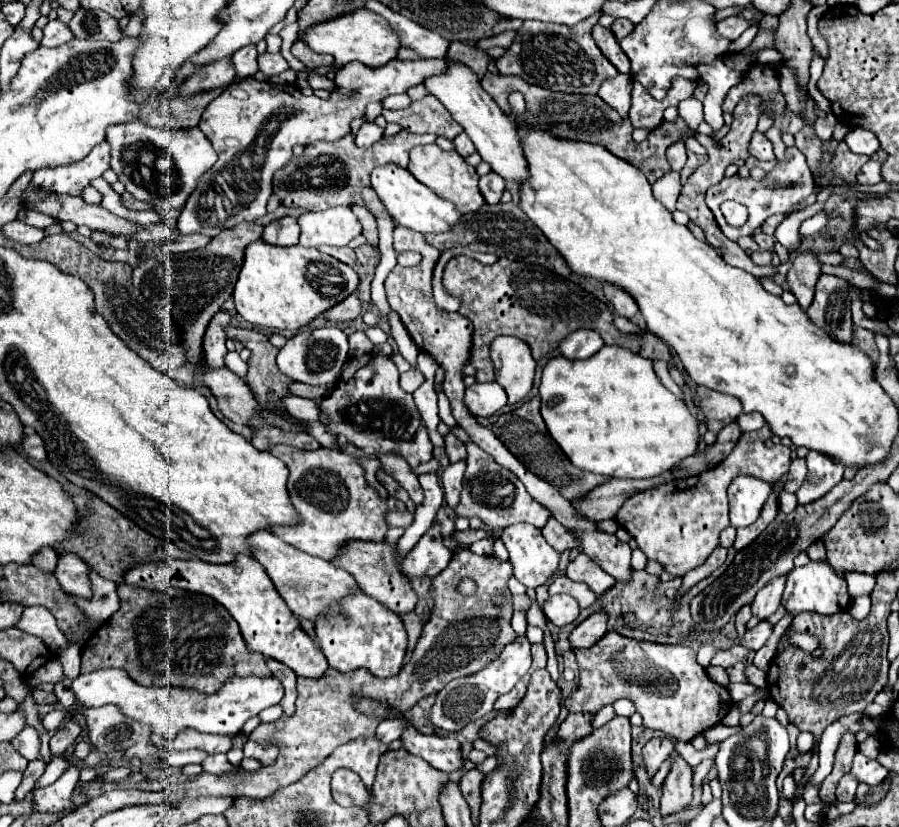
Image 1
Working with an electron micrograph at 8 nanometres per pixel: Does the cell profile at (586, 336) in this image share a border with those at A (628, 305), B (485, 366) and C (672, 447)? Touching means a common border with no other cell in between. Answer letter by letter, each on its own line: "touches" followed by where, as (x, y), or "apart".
A: apart
B: touches (577, 330)
C: touches (579, 360)

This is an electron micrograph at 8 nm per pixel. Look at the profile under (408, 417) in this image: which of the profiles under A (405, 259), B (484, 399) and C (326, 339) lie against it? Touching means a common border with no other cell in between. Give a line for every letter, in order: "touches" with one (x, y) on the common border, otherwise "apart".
A: apart
B: apart
C: touches (337, 379)

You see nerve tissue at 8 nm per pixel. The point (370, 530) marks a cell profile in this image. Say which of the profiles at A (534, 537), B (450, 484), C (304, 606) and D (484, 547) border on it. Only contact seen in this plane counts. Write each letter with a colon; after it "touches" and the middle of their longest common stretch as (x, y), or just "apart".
A: apart
B: apart
C: touches (298, 548)
D: apart

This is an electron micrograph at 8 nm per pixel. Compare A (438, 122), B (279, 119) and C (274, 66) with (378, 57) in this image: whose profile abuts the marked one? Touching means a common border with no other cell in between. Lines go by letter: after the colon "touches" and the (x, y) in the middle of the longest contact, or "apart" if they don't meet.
A: apart
B: touches (369, 66)
C: apart

